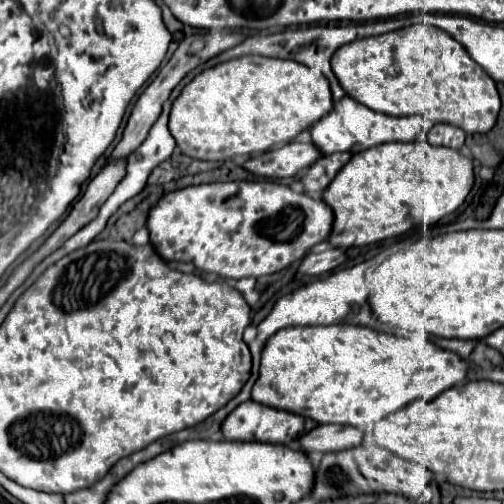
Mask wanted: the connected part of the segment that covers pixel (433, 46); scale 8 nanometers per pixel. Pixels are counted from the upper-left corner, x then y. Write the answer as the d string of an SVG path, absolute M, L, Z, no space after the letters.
M424 23L342 45L332 57L332 71L352 99L386 115L418 113L432 123L450 123L466 133L488 133L494 127L500 111L500 97L494 79L470 59L460 43L456 43L444 31Z

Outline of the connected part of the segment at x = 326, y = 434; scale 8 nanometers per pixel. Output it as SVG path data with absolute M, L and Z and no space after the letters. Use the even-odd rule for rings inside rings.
M318 425L310 433L306 433L300 439L302 451L312 453L328 453L328 451L340 451L360 445L364 439L364 431L348 425Z

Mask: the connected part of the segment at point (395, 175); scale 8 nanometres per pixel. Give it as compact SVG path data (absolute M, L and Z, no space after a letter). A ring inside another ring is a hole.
M412 141L412 143L382 143L352 155L352 161L344 165L338 173L336 181L328 185L324 191L324 201L334 209L336 221L334 229L328 237L332 247L362 247L388 237L398 237L408 231L412 225L424 223L432 225L444 215L454 213L468 197L474 185L474 165L470 157L464 157L456 149L448 147L432 147L428 141Z

